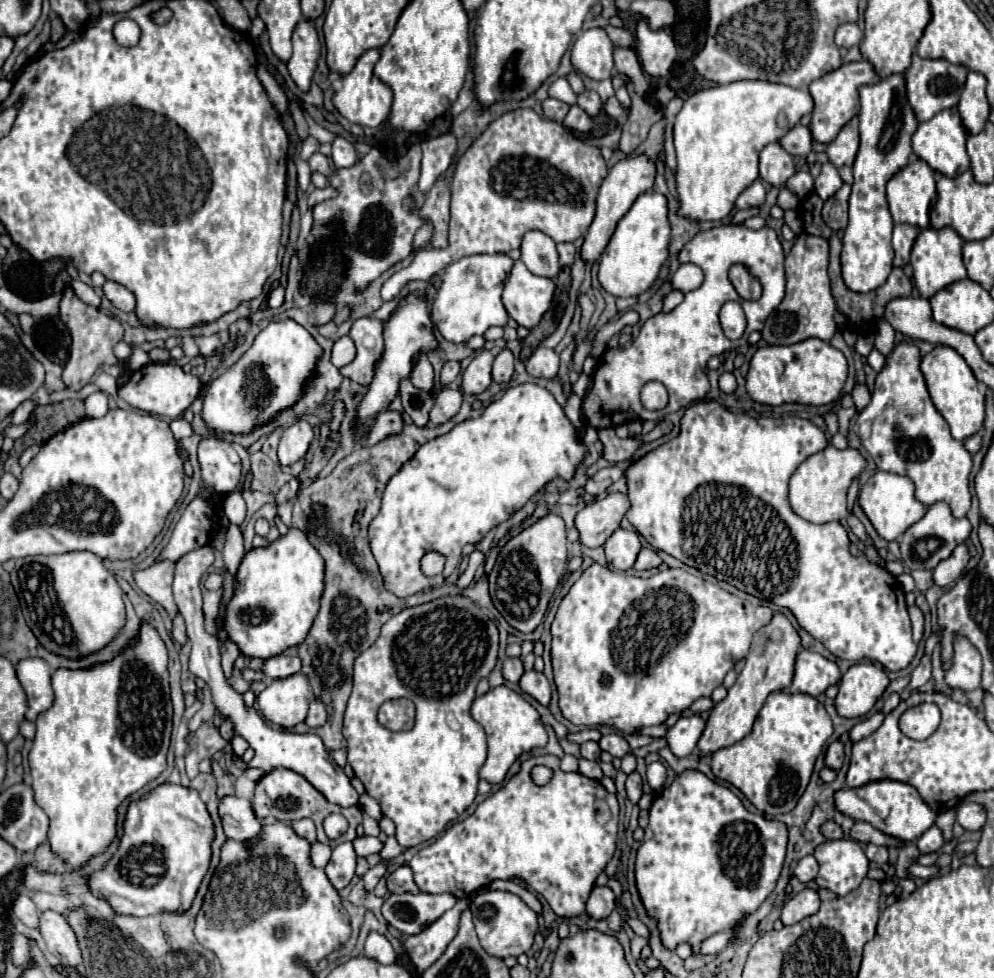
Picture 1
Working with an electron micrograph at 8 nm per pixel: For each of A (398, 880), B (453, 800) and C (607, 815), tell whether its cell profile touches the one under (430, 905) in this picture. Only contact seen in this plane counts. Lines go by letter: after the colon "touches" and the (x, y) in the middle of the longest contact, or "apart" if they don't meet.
A: touches (405, 892)
B: apart
C: touches (439, 893)

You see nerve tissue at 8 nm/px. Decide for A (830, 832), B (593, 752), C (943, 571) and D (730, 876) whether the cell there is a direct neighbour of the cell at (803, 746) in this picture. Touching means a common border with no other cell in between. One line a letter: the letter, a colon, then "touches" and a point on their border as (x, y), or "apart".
A: apart
B: apart
C: apart
D: touches (763, 813)

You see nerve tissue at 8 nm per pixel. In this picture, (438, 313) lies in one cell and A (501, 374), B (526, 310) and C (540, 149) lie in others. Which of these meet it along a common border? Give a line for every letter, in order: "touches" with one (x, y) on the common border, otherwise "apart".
A: apart
B: touches (502, 291)
C: touches (473, 254)

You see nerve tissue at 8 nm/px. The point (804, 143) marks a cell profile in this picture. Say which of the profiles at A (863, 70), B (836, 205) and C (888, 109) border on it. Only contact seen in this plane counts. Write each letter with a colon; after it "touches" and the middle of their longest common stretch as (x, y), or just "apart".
A: touches (811, 132)
B: apart
C: apart

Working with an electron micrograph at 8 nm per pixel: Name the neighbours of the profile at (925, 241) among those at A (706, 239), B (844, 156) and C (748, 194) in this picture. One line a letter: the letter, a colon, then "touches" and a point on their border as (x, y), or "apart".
A: apart
B: apart
C: apart

